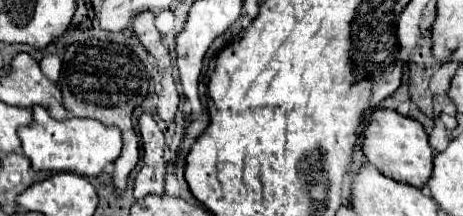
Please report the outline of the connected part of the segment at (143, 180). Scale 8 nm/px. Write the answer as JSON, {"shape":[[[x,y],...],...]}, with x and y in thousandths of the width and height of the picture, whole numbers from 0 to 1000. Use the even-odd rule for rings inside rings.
{"shape":[[[309,523],[300,542],[300,606],[309,653],[309,773],[292,819],[292,921],[305,921],[322,894],[352,903],[356,894],[356,801],[361,745],[352,727],[356,625],[326,532]]]}

